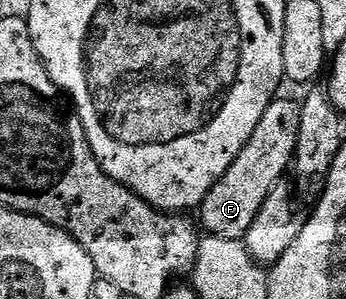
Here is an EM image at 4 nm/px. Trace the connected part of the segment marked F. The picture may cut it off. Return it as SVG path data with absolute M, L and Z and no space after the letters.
M274 100L252 138L242 152L230 164L230 168L210 188L210 192L198 207L198 222L213 238L243 239L252 229L256 217L266 204L272 190L281 185L280 177L293 165L300 128L300 106L292 102Z

